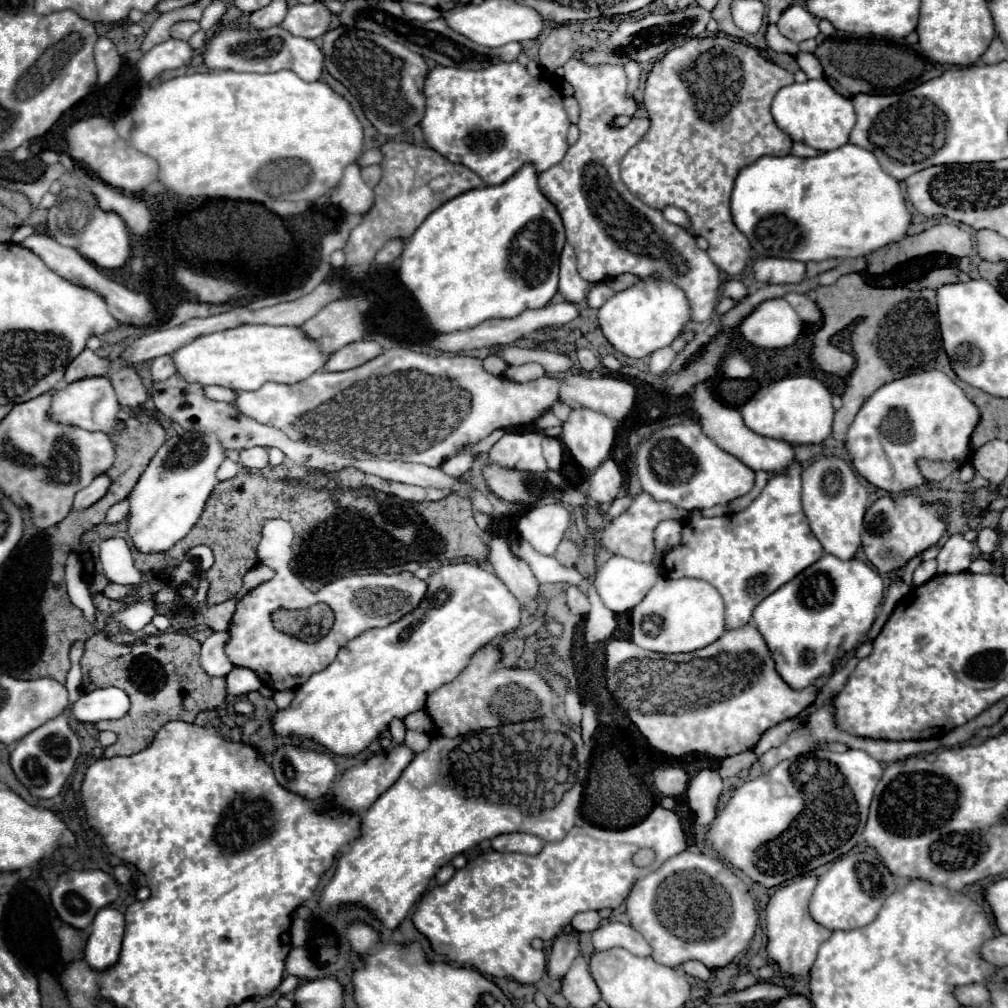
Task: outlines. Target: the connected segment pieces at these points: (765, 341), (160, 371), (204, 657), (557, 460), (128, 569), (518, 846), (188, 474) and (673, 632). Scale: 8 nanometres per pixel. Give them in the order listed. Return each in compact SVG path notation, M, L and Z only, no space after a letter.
M786 299L764 301L740 325L742 337L762 349L788 347L798 339L800 331L802 321Z
M172 355L156 357L150 365L150 377L152 381L164 381L176 373L176 365L172 363Z
M228 631L222 633L212 633L210 637L206 637L206 641L202 643L202 655L200 655L200 665L202 669L210 675L210 677L226 677L232 671L232 663L228 661L224 647L230 639Z
M544 437L542 447L544 447L544 457L548 461L548 469L558 471L560 463L562 463L562 443L560 443L560 439L558 437Z
M110 537L100 543L100 561L104 565L104 575L110 583L138 585L142 581L156 579L152 573L144 575L134 567L130 545L122 537Z
M508 833L508 835L494 837L492 847L496 851L516 851L516 853L526 853L526 855L536 855L542 851L544 841L530 833Z
M182 433L170 437L148 463L140 481L130 493L128 533L134 547L142 553L160 553L174 547L194 527L204 503L216 487L216 471L226 459L216 435Z
M658 579L648 595L632 609L632 641L638 647L660 651L660 653L686 653L714 643L724 635L724 601L716 587L704 583L702 579Z

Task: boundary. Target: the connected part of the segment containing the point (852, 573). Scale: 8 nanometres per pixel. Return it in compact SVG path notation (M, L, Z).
M824 555L768 595L754 609L752 621L768 643L782 679L794 689L804 689L818 677L834 671L840 645L848 633L846 629L860 635L856 645L862 641L862 633L866 633L876 619L882 597L884 583L876 569L860 559L842 561L834 555Z

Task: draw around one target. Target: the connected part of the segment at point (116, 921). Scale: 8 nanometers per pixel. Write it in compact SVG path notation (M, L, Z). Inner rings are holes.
M102 907L92 923L84 957L92 969L104 971L118 961L124 937L124 915L120 909Z

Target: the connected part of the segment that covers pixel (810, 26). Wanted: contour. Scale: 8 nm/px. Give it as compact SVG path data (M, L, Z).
M802 5L788 7L778 21L778 29L782 35L786 35L788 39L792 39L796 43L816 37L820 33L818 19L812 13L808 13L806 7L802 7Z

